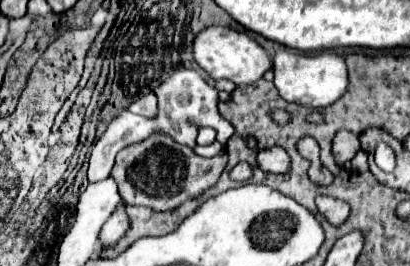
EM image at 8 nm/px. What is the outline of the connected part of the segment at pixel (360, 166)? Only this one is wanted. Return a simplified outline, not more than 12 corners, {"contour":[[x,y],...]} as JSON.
{"contour":[[365,150],[351,160],[353,172],[369,170]]}

